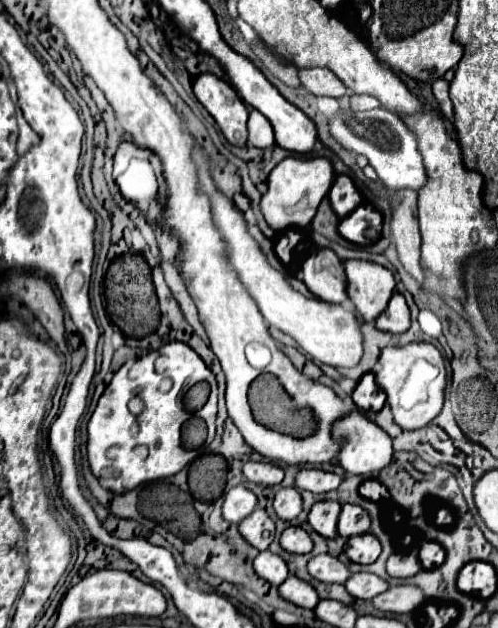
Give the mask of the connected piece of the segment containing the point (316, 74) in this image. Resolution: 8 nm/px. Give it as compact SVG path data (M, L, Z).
M299 69L299 81L313 95L343 97L347 93L341 79L337 79L329 69Z

